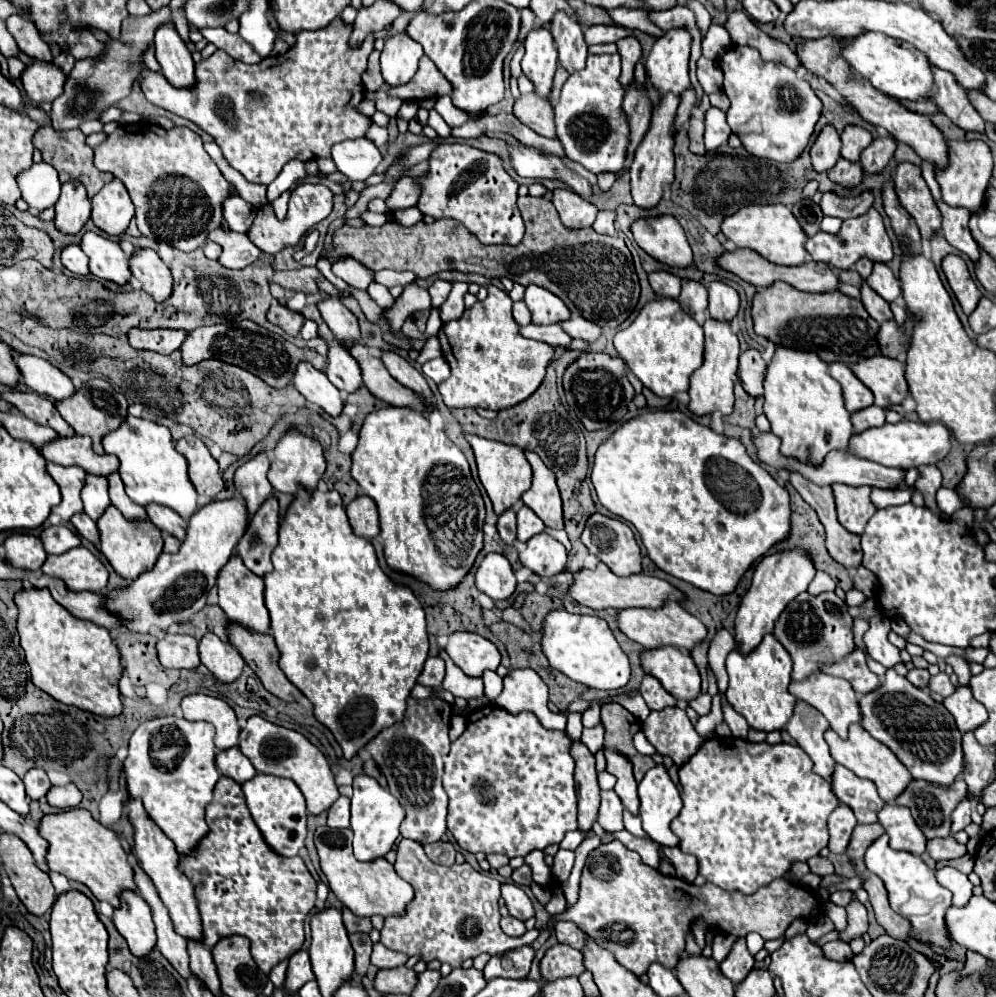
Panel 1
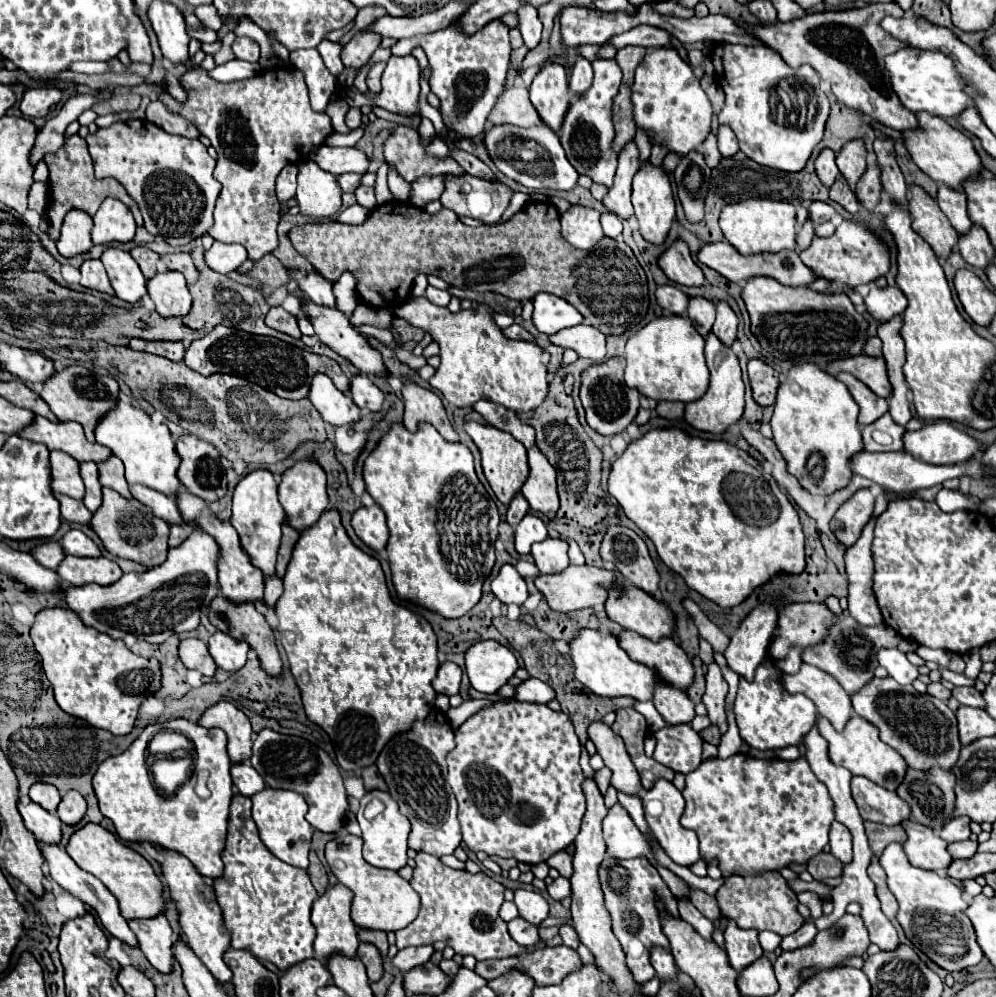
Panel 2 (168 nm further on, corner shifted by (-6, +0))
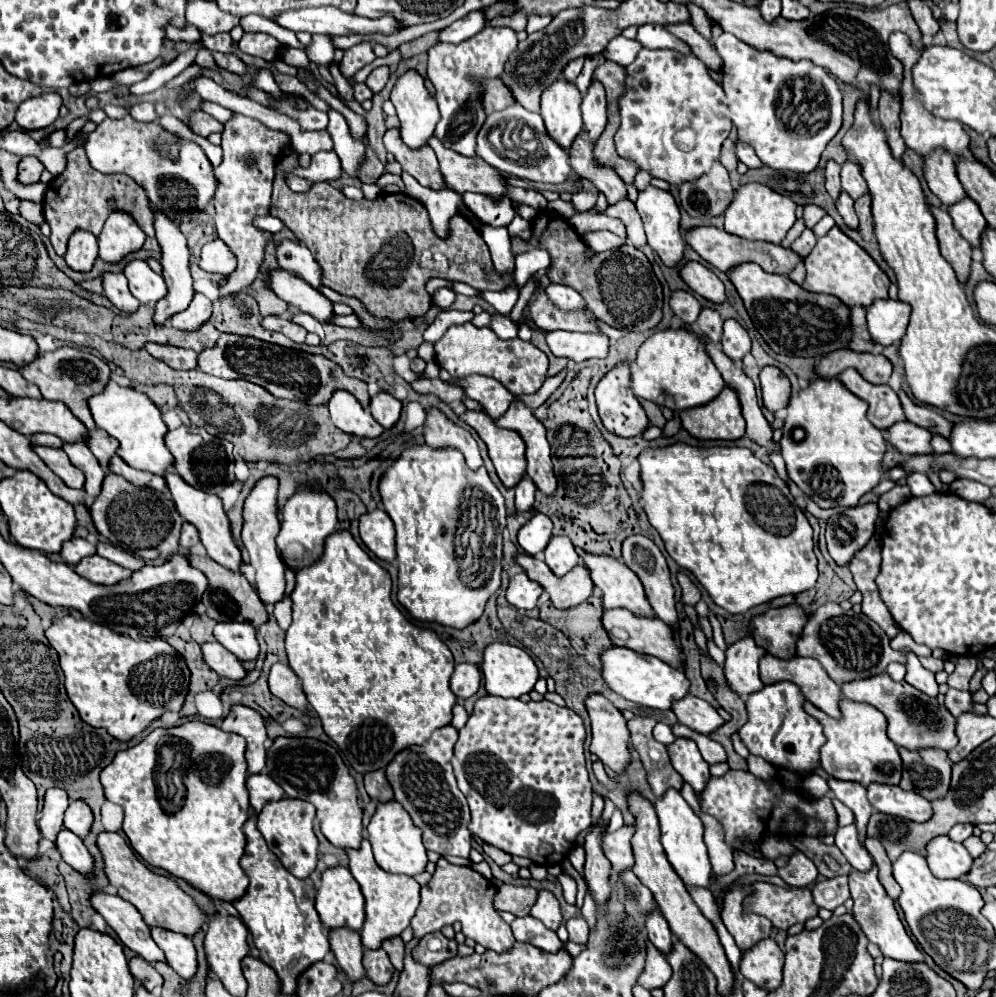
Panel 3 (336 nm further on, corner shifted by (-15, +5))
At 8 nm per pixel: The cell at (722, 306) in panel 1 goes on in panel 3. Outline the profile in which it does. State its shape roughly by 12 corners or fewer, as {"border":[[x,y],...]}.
{"border":[[734,318],[724,320],[722,350],[742,360],[750,336]]}

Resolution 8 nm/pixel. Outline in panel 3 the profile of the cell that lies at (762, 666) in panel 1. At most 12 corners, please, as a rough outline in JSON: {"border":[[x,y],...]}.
{"border":[[792,682],[748,696],[750,754],[812,772],[824,744]]}

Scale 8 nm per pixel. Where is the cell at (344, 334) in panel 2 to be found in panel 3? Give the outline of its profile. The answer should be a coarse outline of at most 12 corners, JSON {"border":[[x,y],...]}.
{"border":[[284,270],[270,272],[270,288],[288,304],[330,324],[332,302]]}

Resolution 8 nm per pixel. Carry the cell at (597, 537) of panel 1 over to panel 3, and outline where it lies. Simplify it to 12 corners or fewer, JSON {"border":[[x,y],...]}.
{"border":[[632,534],[622,560],[638,574],[656,616],[678,626],[668,564],[650,538]]}

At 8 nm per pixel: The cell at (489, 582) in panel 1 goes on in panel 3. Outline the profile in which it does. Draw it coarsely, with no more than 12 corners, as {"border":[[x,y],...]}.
{"border":[[518,572],[506,600],[518,610],[532,610],[542,586]]}

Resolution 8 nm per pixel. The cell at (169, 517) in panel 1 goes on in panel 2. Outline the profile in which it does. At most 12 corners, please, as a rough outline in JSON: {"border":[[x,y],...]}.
{"border":[[129,485],[131,495],[169,525],[183,525],[175,501],[145,485]]}

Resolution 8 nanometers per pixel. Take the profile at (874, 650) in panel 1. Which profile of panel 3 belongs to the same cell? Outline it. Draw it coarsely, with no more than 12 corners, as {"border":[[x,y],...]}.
{"border":[[906,652],[904,680],[928,696],[938,696],[934,672],[914,652]]}

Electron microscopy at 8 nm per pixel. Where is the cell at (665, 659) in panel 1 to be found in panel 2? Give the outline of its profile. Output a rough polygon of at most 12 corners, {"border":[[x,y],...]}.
{"border":[[623,629],[617,641],[633,661],[679,689],[693,683],[691,659],[675,639],[649,641]]}

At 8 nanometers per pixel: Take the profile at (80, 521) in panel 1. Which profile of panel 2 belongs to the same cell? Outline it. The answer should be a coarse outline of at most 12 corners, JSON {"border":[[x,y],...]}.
{"border":[[61,493],[53,497],[61,503],[65,521],[89,523],[91,513],[77,499],[67,499]]}

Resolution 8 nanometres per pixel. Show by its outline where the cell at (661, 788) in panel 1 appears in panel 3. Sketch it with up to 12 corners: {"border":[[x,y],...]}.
{"border":[[678,790],[654,804],[664,852],[686,886],[708,886],[704,824]]}

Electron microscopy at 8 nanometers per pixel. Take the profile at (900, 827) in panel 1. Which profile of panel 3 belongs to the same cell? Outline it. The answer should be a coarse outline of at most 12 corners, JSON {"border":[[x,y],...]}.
{"border":[[940,834],[928,842],[926,862],[938,878],[962,878],[972,856]]}

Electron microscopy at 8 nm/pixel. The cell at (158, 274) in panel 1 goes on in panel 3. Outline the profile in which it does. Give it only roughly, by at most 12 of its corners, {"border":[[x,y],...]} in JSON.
{"border":[[194,292],[192,304],[172,316],[178,330],[196,330],[212,314],[210,300]]}

